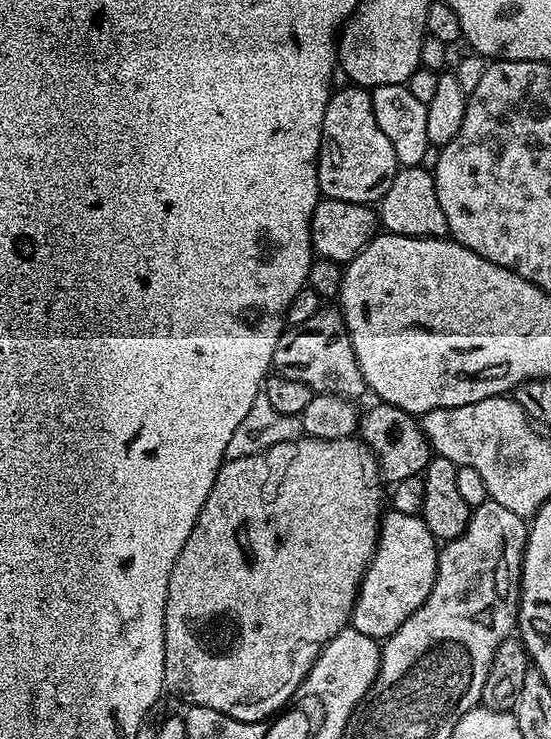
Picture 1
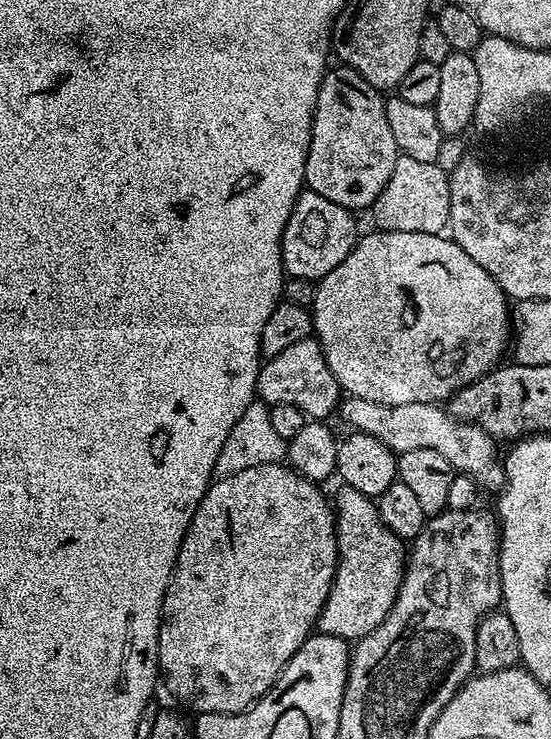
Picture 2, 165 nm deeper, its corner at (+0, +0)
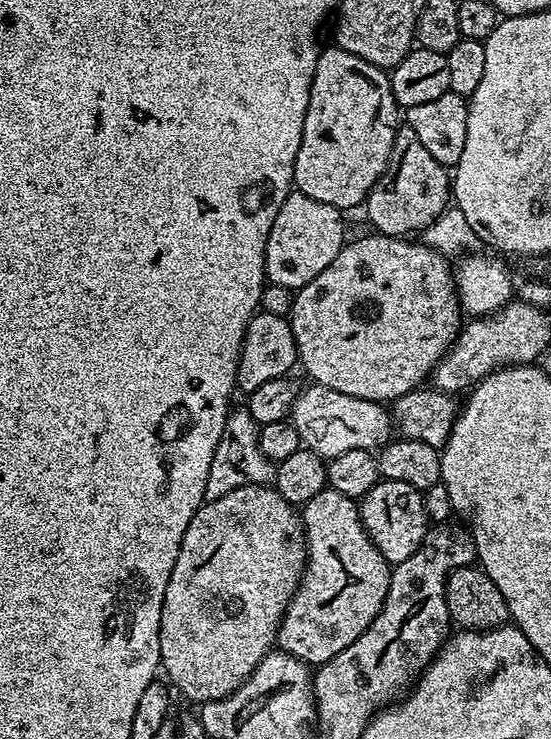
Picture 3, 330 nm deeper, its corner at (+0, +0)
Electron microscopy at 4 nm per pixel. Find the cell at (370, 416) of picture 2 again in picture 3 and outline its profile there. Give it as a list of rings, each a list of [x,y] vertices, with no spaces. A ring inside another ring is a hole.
[[[309,383],[308,389],[301,391],[292,403],[290,423],[296,427],[303,447],[309,448],[314,454],[324,457],[325,461],[338,458],[338,454],[346,454],[350,450],[379,450],[390,439],[390,412],[381,401],[354,398],[350,394],[338,394],[338,390],[330,390],[321,384]]]

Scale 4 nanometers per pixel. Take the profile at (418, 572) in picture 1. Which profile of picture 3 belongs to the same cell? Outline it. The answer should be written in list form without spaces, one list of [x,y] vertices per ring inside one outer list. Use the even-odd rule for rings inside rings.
[[[325,486],[302,505],[308,567],[276,631],[279,651],[296,656],[309,666],[332,660],[374,622],[390,590],[392,568],[362,526],[359,503]]]

